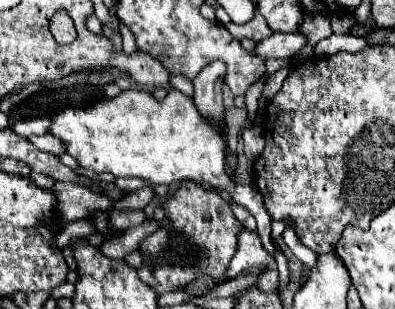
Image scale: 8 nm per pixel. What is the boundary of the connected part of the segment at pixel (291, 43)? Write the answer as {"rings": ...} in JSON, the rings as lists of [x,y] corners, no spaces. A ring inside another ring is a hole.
{"rings":[[[274,32],[272,36],[260,40],[254,48],[254,54],[258,58],[290,58],[296,56],[306,46],[306,38],[300,32],[294,34],[282,34]]]}

